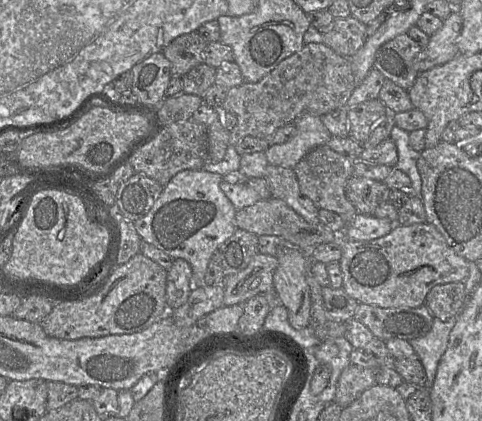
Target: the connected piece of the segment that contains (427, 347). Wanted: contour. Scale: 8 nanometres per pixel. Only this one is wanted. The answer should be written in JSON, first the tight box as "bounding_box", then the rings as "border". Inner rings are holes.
{"bounding_box":[409,315,458,388],"border":[[[458,315],[447,321],[434,317],[431,330],[423,337],[409,340],[425,371],[424,387],[430,388],[436,376],[438,363],[446,351],[450,332],[453,329]]]}

